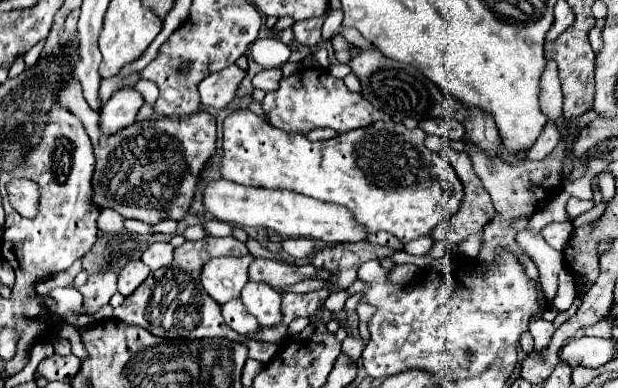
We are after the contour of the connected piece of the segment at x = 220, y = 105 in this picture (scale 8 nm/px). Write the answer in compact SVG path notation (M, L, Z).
M231 65L229 69L223 69L221 73L211 73L203 81L203 105L213 109L227 109L233 101L239 83L243 81L245 71Z

